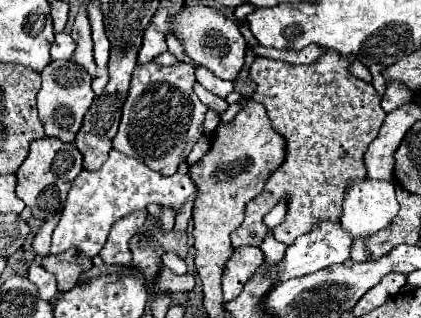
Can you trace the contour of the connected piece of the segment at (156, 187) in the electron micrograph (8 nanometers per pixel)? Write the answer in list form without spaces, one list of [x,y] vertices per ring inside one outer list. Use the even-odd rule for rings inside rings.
[[[113,149],[109,153],[109,159],[99,171],[79,173],[75,185],[67,195],[67,203],[65,209],[61,211],[61,219],[53,231],[51,253],[57,255],[67,251],[69,247],[77,247],[85,255],[95,257],[103,249],[109,229],[115,221],[119,221],[121,217],[137,209],[145,209],[149,203],[161,203],[179,211],[191,193],[193,193],[193,183],[189,175],[179,175],[179,173],[171,177],[159,175],[151,171],[145,163]]]

